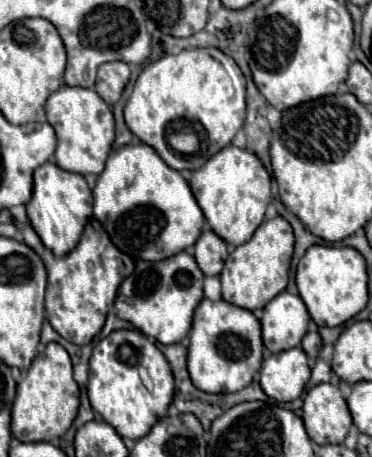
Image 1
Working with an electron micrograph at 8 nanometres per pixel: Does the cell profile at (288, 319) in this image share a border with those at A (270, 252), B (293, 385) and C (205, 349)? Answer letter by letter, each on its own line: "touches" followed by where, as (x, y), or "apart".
A: touches (272, 299)
B: touches (283, 350)
C: touches (261, 333)

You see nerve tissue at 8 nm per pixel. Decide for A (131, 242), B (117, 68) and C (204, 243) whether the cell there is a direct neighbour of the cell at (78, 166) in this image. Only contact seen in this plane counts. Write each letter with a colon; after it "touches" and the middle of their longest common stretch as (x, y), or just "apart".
A: touches (105, 161)
B: touches (101, 98)
C: apart

